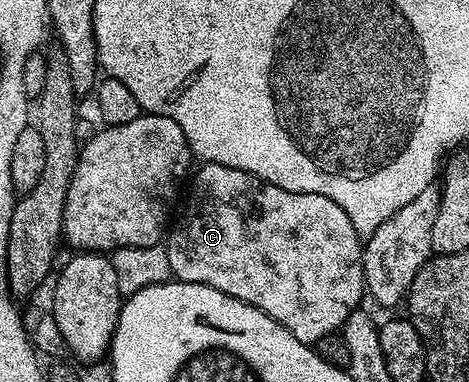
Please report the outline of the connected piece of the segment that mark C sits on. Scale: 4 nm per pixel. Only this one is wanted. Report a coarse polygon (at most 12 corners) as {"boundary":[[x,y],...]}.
{"boundary":[[205,163],[172,276],[304,345],[362,304],[363,237],[327,195]]}

